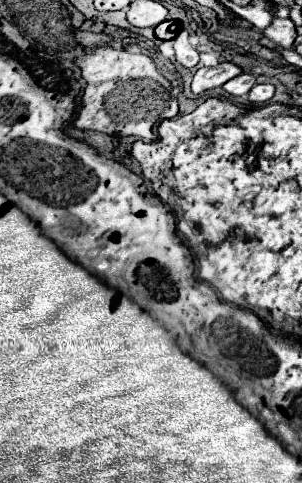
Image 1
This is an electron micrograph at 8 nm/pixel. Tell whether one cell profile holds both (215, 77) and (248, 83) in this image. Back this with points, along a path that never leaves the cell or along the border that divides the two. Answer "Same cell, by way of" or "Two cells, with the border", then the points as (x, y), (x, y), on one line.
Two cells, with the border (223, 87), (226, 81), (234, 79), (234, 77), (241, 75), (243, 72)

